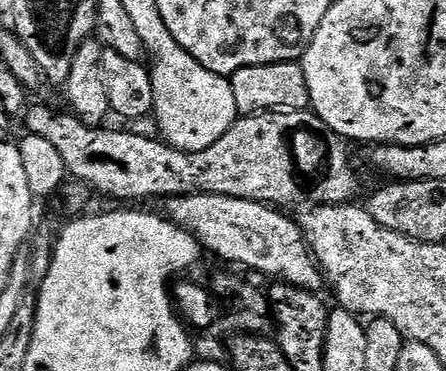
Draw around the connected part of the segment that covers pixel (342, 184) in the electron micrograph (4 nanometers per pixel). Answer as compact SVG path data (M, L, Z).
M32 104L26 110L27 133L33 135L41 135L41 139L46 139L48 143L53 143L53 147L57 147L57 151L61 151L61 159L65 159L65 167L68 174L76 182L82 183L88 190L96 189L99 193L104 193L107 197L119 201L115 203L143 203L146 197L160 197L166 199L168 197L184 197L185 195L201 195L208 193L209 195L225 195L226 197L236 197L237 199L245 199L246 201L262 201L263 204L272 207L284 207L283 205L303 205L299 207L310 207L312 205L345 205L356 200L355 192L359 189L359 177L355 174L355 169L351 166L351 153L348 142L344 138L339 137L328 129L325 122L321 118L315 116L314 112L304 111L301 113L252 113L250 115L240 116L229 127L229 131L225 131L225 135L221 135L221 139L217 139L217 143L213 143L213 147L205 147L205 151L193 151L186 153L180 149L175 149L162 139L154 141L151 135L144 135L134 131L126 133L123 129L107 129L108 127L96 127L81 123L79 118L70 112L54 113L47 105Z

